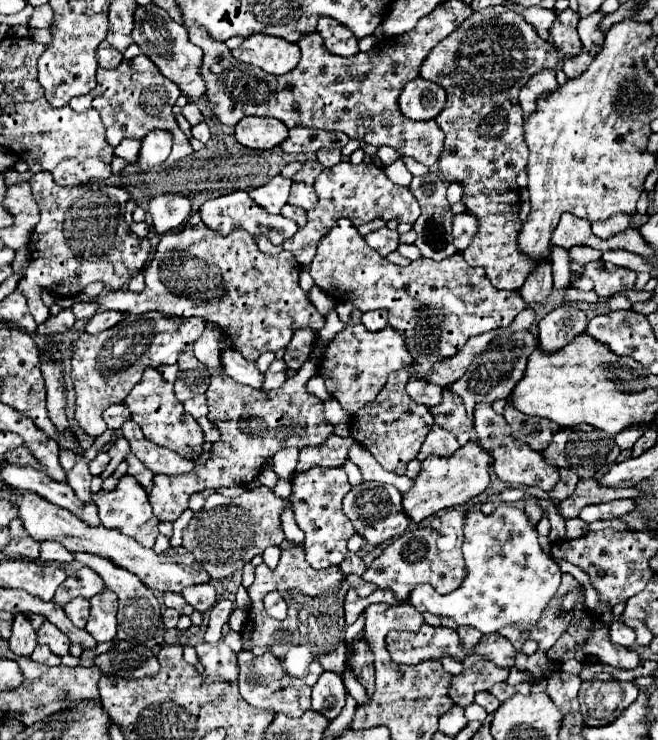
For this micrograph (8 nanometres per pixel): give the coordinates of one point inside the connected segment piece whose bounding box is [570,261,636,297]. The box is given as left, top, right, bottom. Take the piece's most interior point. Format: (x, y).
(608, 278)

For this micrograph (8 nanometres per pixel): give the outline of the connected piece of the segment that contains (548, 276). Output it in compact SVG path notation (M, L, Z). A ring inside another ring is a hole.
M540 265L532 275L526 277L526 283L518 291L526 303L542 303L552 291L552 267Z

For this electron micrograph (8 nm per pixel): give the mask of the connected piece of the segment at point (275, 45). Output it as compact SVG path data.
M252 35L242 41L238 49L232 51L238 61L252 63L266 73L284 75L292 71L300 59L300 49L296 43L284 41L270 35Z

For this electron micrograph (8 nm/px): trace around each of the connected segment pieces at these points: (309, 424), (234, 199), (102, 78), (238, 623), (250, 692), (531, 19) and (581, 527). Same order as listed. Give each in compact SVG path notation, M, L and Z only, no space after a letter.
M312 359L286 379L280 389L274 391L258 391L252 387L244 387L226 376L223 370L210 378L208 391L208 419L214 421L220 429L220 441L212 447L212 457L206 465L194 467L192 473L178 477L154 477L154 487L150 491L150 503L154 515L160 521L174 523L184 509L188 509L188 499L192 493L202 489L218 489L230 485L246 485L258 477L264 463L284 447L306 447L320 445L326 441L334 427L326 421L322 413L322 401L306 391L306 381L318 373L318 367Z
M242 189L230 191L230 193L226 193L226 195L222 195L222 197L216 197L216 199L206 201L206 203L200 207L200 215L202 215L202 221L204 221L210 229L214 229L214 231L218 231L218 233L222 233L222 235L228 235L232 229L242 227L242 229L246 229L246 231L252 233L252 235L264 235L264 237L270 239L274 245L284 243L286 239L290 239L290 237L298 231L298 225L296 225L294 221L290 221L290 219L286 219L286 217L282 217L282 215L264 213L264 209L260 209L260 205L256 205L256 203L252 201L252 197L250 197L246 191L242 191Z
M138 55L134 59L124 59L112 71L98 69L96 81L98 81L96 89L92 89L92 93L72 97L70 107L74 111L84 111L84 109L94 107L102 117L102 123L106 127L106 141L112 147L120 145L120 141L126 137L142 139L152 129L166 129L174 135L174 141L172 151L168 159L164 161L164 167L166 169L174 167L176 163L180 163L182 159L192 155L194 149L186 135L182 133L174 119L174 113L172 113L172 107L174 107L176 99L180 97L180 89L170 79L166 79L146 55Z
M236 607L236 609L232 611L230 619L228 619L228 625L230 625L230 629L234 629L234 631L242 631L244 623L246 623L246 613Z
M241 650L237 655L238 667L240 667L240 695L254 707L270 709L274 713L286 713L288 717L300 717L304 711L310 709L310 693L314 683L318 681L320 673L324 671L320 663L310 663L310 673L302 679L290 677L278 663L278 659L272 653L264 653L259 657L252 656L248 650Z
M528 7L528 17L526 17L526 21L536 29L536 33L540 35L540 37L544 37L544 39L548 39L548 29L552 27L552 23L554 23L554 19L556 19L556 15L554 15L554 11L550 9L542 9L542 7Z
M574 517L574 519L568 519L568 521L566 521L566 537L568 537L568 539L582 537L584 533L588 533L588 525L586 525L584 521L580 521L578 517Z

